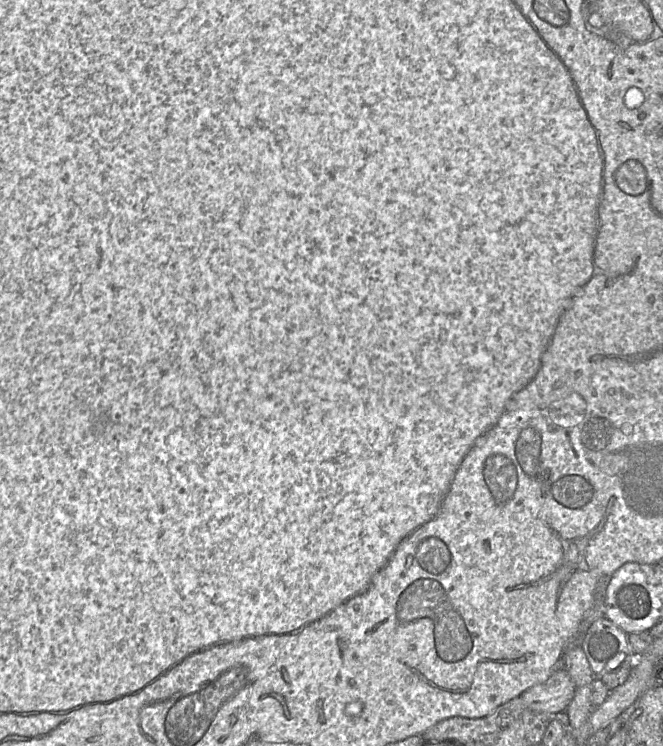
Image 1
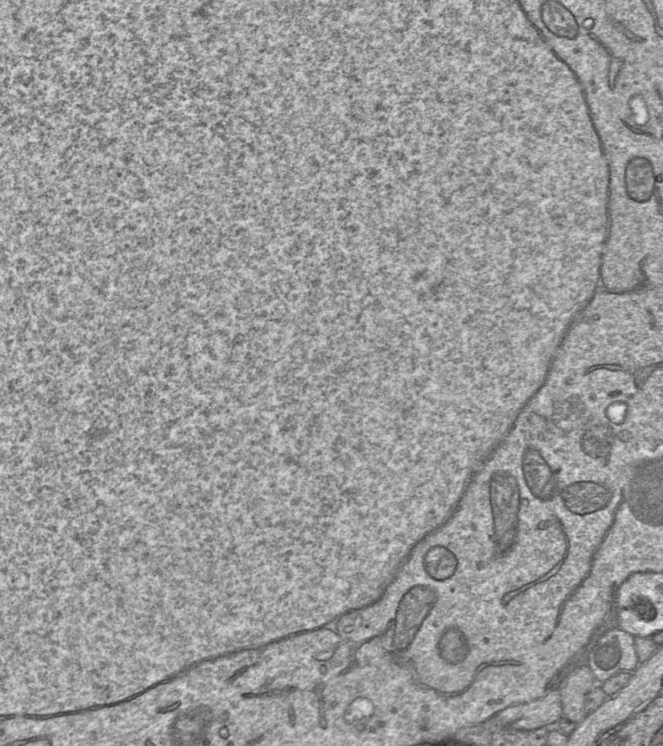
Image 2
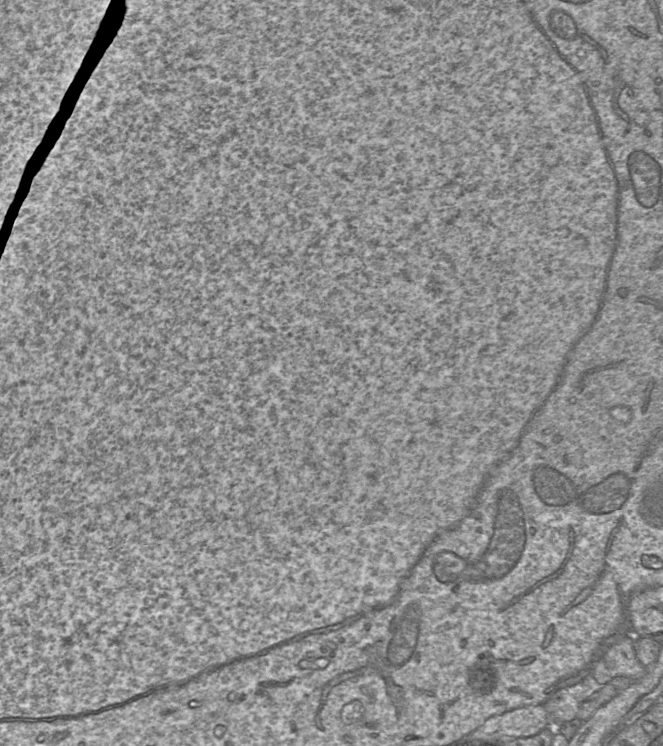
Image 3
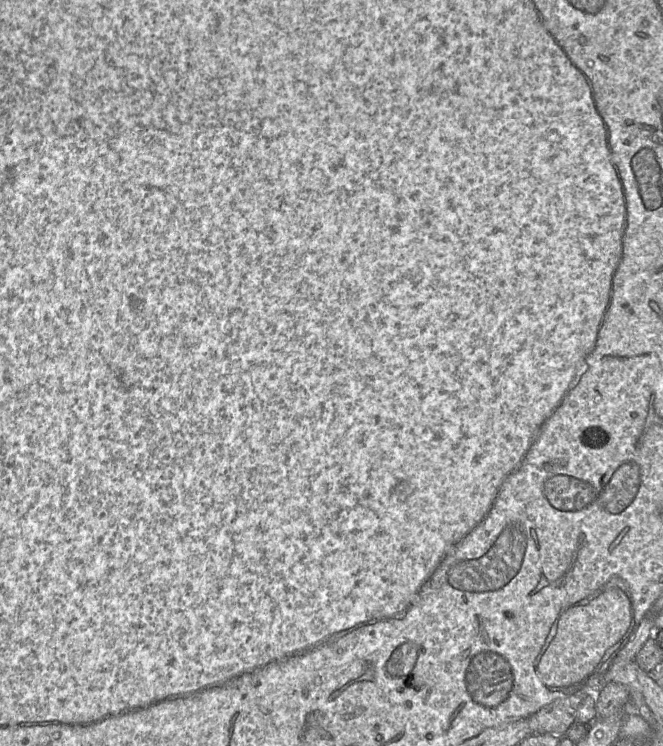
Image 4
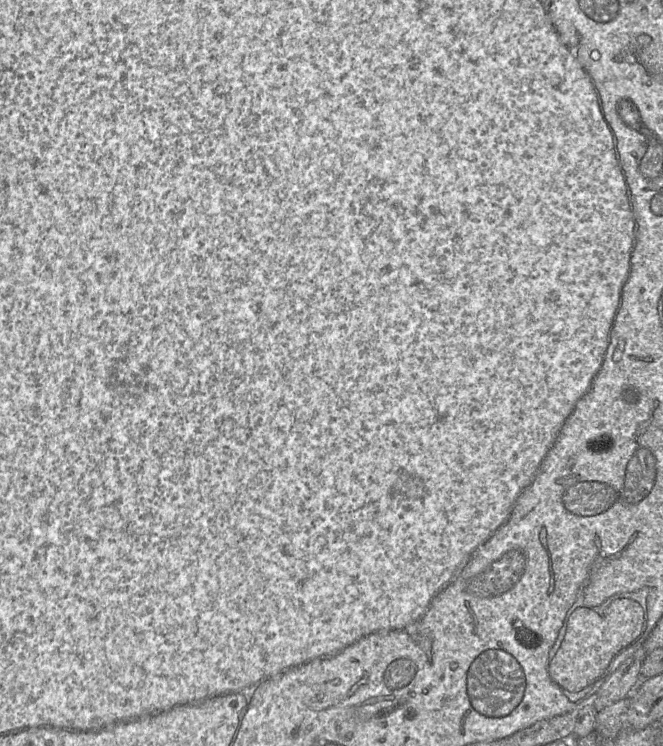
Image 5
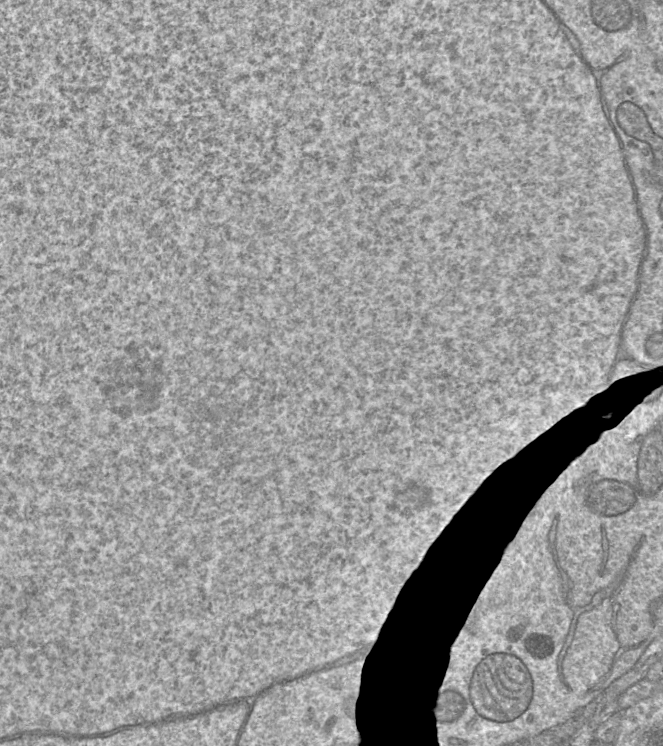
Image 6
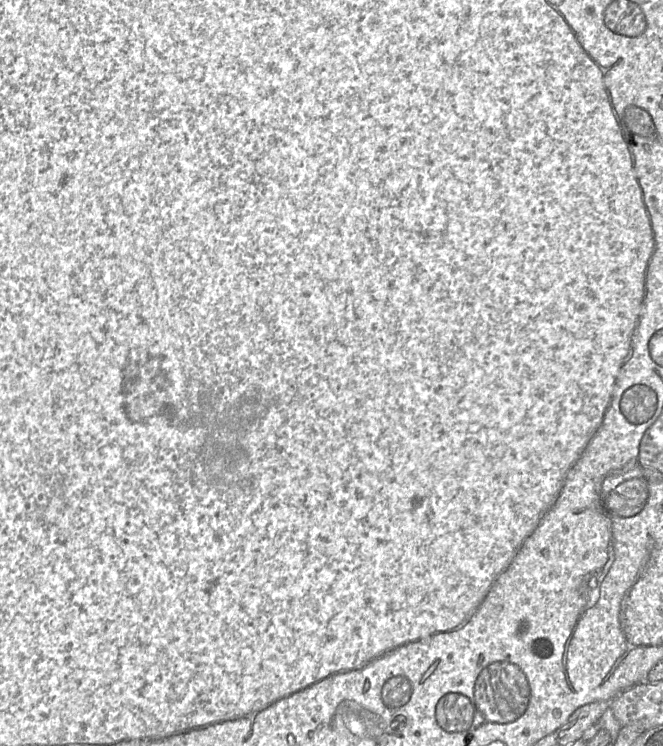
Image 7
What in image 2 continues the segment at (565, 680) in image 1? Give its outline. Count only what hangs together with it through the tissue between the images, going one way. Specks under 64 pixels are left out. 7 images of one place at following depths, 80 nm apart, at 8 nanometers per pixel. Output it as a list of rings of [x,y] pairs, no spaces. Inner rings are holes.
[[[558,687],[551,689],[540,699],[510,706],[493,717],[503,726],[516,730],[535,730],[554,727],[563,717]]]

